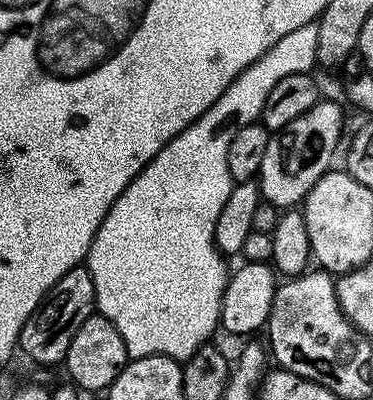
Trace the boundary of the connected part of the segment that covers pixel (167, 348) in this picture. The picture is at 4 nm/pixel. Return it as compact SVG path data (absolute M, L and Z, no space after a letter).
M310 24L303 28L295 28L295 32L287 32L287 36L283 36L283 40L279 40L279 44L275 44L267 53L263 56L259 56L259 60L252 62L252 64L221 93L219 100L215 100L215 104L211 104L211 108L206 114L200 114L189 127L182 130L176 138L172 138L170 142L153 157L152 162L150 162L149 165L125 187L125 193L110 206L109 213L105 215L105 219L101 222L101 227L97 230L97 235L93 238L92 244L89 245L87 269L89 275L93 278L93 292L95 295L96 309L103 317L109 318L111 324L115 324L119 336L123 336L130 359L146 358L152 354L163 354L166 358L187 360L200 348L200 346L206 345L206 343L212 339L209 337L211 337L213 333L218 333L219 323L221 321L221 296L225 293L227 269L225 270L224 264L221 263L221 261L223 261L222 255L218 253L213 245L213 233L215 232L215 224L219 220L219 212L223 208L223 204L227 204L227 196L231 193L235 185L235 179L229 172L229 145L233 137L237 134L237 129L239 129L239 127L256 123L258 119L264 115L267 96L271 96L271 88L275 88L275 84L279 84L279 80L283 80L292 74L310 73L310 71L314 69L316 61L316 25Z

